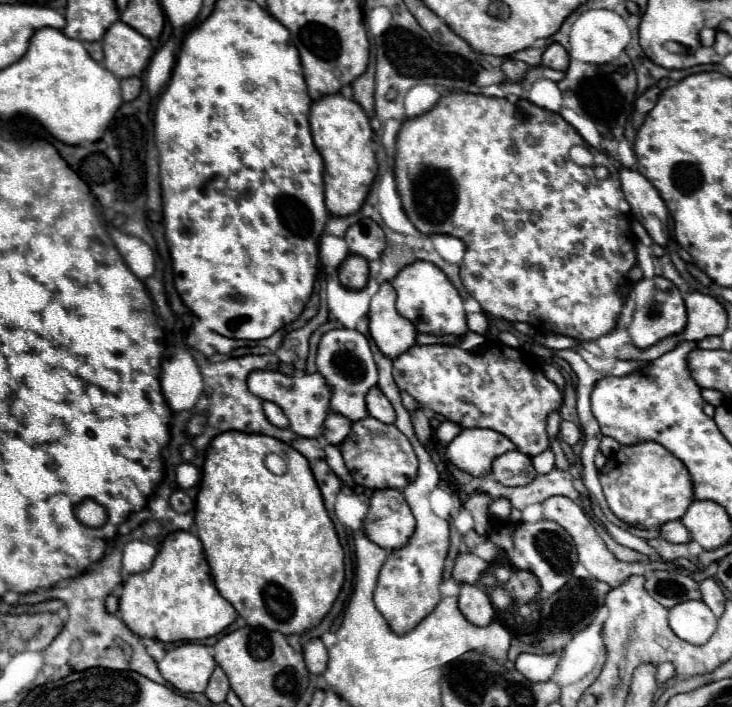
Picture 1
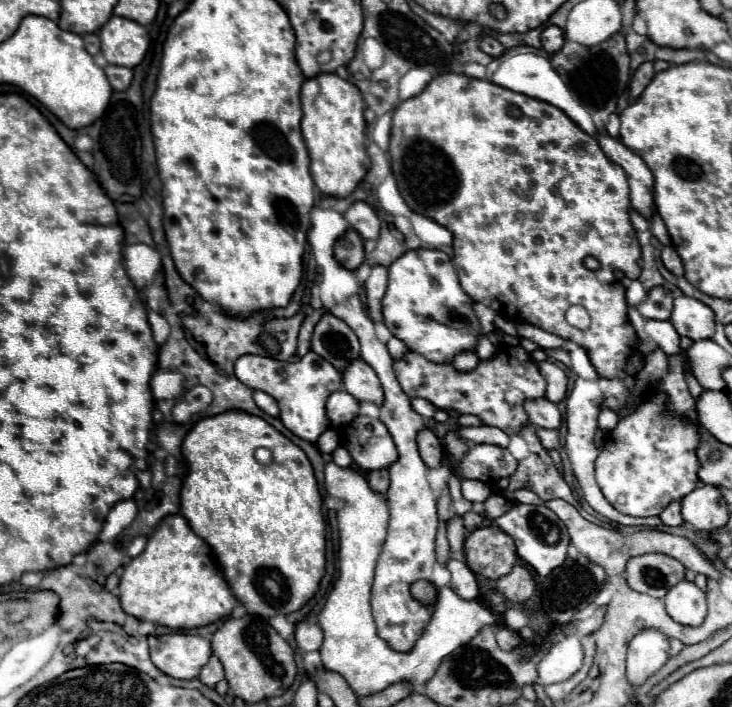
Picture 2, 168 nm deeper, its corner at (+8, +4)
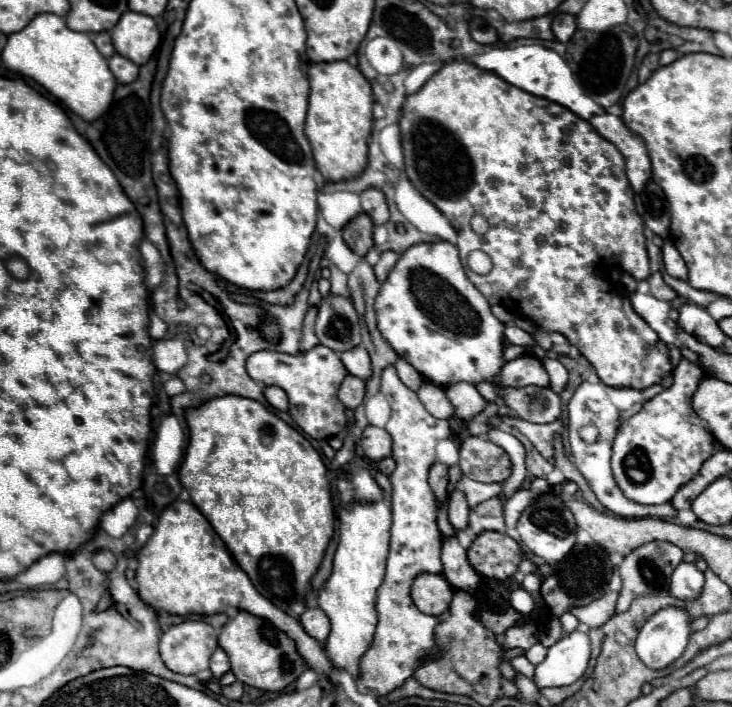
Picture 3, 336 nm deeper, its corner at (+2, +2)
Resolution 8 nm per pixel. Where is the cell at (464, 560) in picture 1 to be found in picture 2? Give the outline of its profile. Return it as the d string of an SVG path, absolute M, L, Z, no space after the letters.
M459 516L451 518L447 524L447 538L449 538L449 546L453 554L461 554L463 552L463 544L465 544L465 526L463 520Z

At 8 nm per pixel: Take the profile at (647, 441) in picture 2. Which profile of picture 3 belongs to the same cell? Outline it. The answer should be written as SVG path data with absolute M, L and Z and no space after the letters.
M681 358L673 370L673 386L645 402L635 416L621 424L613 444L611 468L619 488L629 500L639 504L669 502L715 452L711 432L691 406L691 398L701 378L703 370L687 358Z

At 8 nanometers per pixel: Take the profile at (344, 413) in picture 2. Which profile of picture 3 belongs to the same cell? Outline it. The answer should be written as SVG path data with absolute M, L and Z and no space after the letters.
M347 374L339 388L339 400L347 408L355 410L363 402L363 396L365 396L365 382L361 378L355 378L353 374Z

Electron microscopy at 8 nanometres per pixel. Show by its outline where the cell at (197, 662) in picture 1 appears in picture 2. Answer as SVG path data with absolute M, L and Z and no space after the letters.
M165 634L151 650L151 662L167 676L193 680L211 656L209 640L191 634Z

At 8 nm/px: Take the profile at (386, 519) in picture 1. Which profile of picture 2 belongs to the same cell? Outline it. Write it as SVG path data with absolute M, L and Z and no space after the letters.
M373 470L369 474L369 486L377 494L385 494L389 490L389 472L387 470Z

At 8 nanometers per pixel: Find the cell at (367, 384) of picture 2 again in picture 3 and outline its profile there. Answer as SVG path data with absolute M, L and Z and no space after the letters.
M355 346L355 350L345 350L339 356L341 356L341 362L345 364L349 374L353 374L361 380L367 380L371 376L371 360L363 346Z

